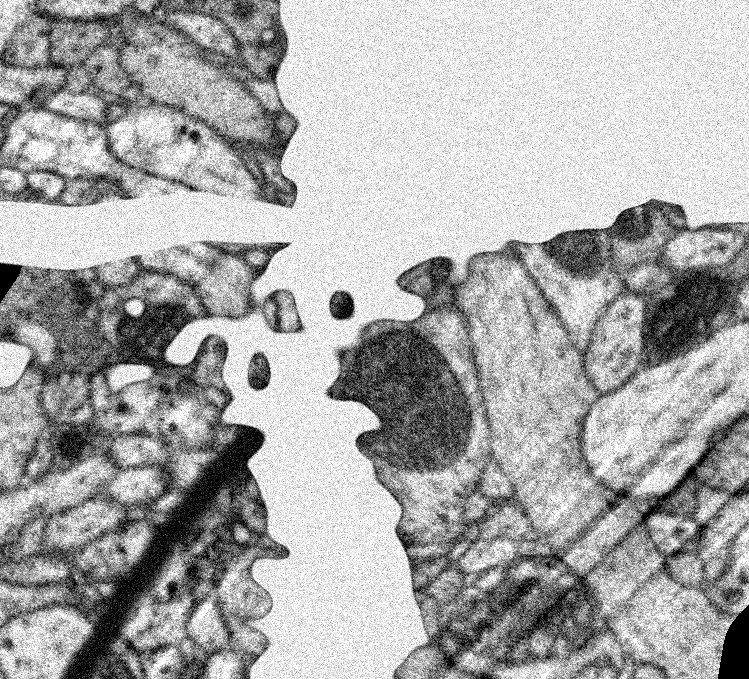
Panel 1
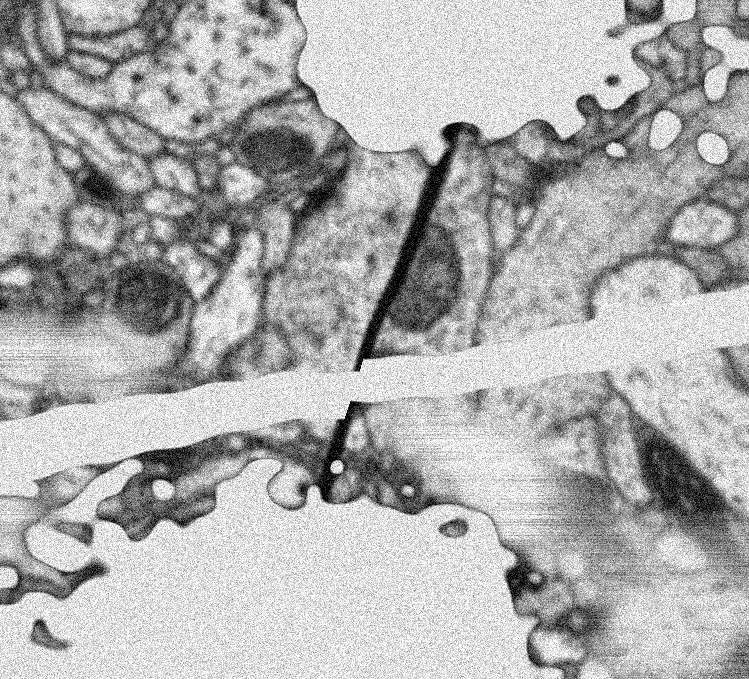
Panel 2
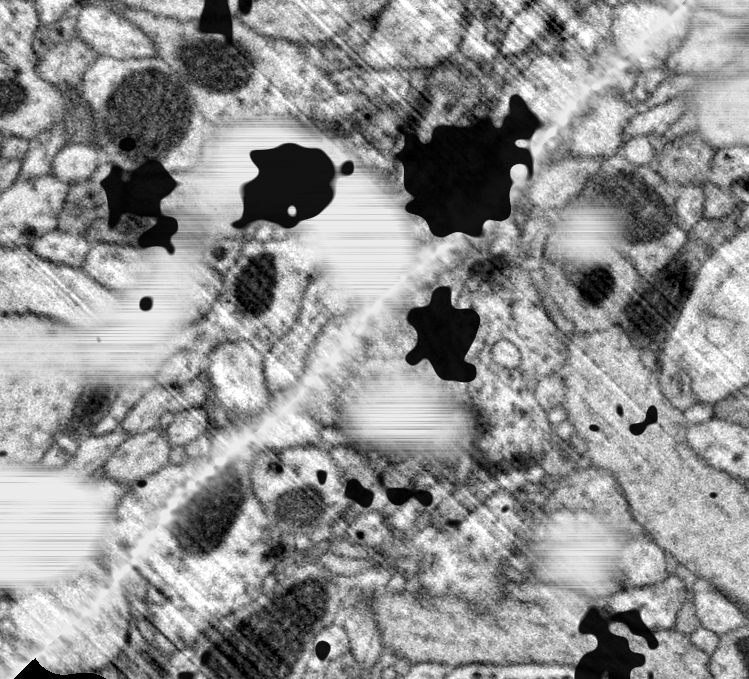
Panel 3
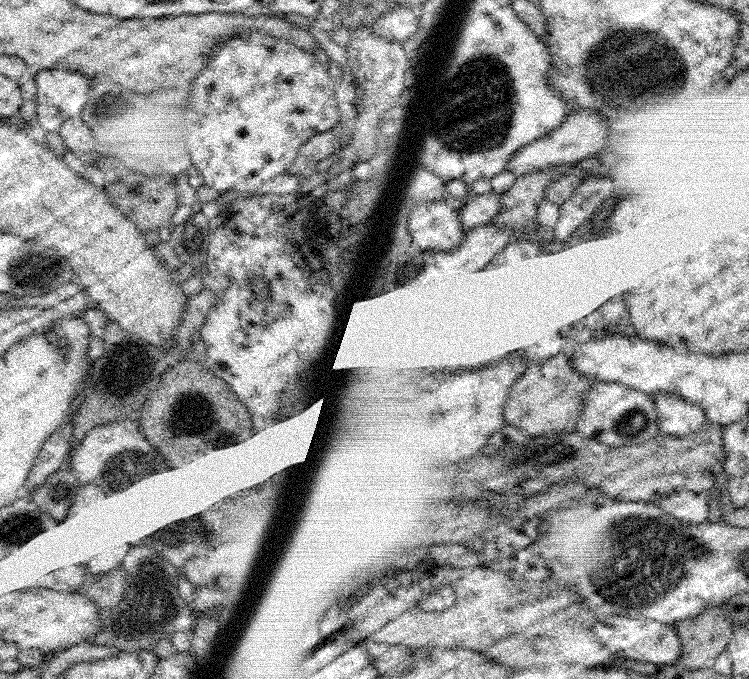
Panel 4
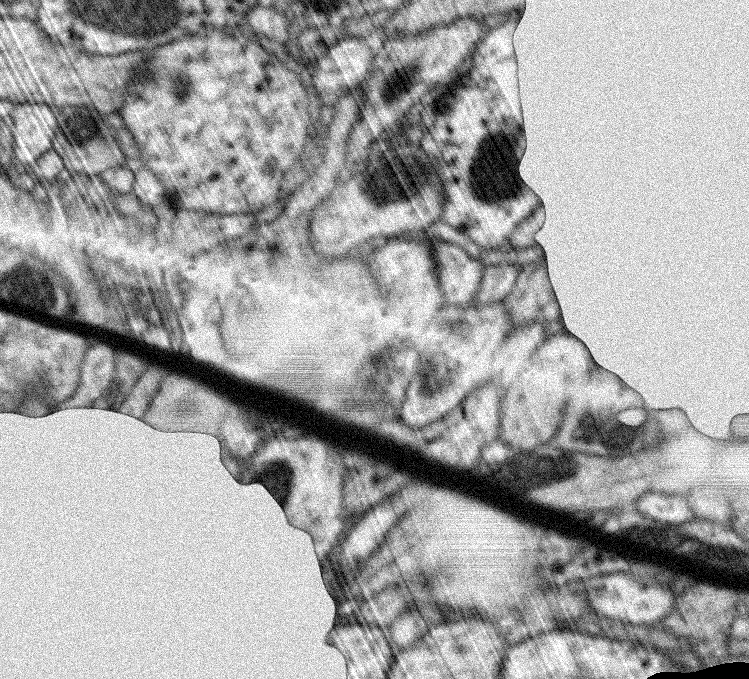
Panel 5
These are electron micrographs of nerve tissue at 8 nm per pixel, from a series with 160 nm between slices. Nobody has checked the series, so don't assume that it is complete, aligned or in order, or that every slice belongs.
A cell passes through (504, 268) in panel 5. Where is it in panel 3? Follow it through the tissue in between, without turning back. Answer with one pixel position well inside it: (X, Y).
(187, 424)

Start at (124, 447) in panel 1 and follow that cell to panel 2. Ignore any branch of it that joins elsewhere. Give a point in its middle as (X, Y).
(159, 201)

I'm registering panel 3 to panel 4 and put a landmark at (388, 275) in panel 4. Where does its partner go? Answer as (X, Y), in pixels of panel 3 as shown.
(299, 354)

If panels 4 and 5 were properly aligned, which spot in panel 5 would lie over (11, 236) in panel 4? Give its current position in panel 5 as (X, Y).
(9, 257)

